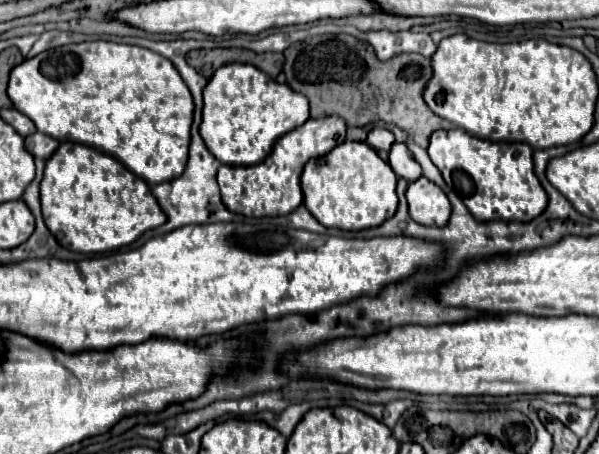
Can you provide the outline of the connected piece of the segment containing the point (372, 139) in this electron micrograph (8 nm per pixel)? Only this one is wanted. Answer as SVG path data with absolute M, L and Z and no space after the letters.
M376 127L376 129L372 129L370 133L368 133L368 139L366 139L366 143L372 147L372 149L376 149L376 151L390 151L390 147L394 145L394 135L388 131L388 129L380 129L380 127Z

